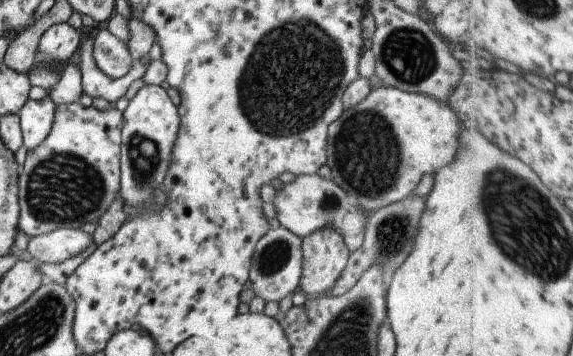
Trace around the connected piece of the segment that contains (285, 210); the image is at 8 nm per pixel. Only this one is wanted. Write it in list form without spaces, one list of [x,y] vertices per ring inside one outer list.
[[[316,172],[314,174],[298,174],[294,176],[293,181],[282,184],[280,189],[274,190],[274,206],[275,217],[280,226],[287,228],[292,234],[302,238],[312,234],[314,230],[322,230],[322,228],[334,228],[346,245],[349,253],[354,252],[362,242],[367,214],[359,209],[350,199],[350,197],[331,179],[321,178]]]

